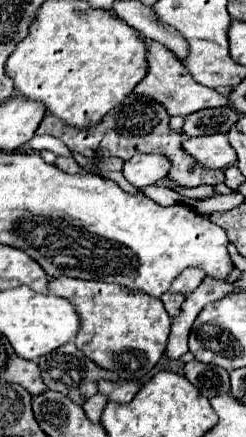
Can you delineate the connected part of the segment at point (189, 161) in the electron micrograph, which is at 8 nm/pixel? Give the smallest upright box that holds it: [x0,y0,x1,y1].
[37,94,225,188]

